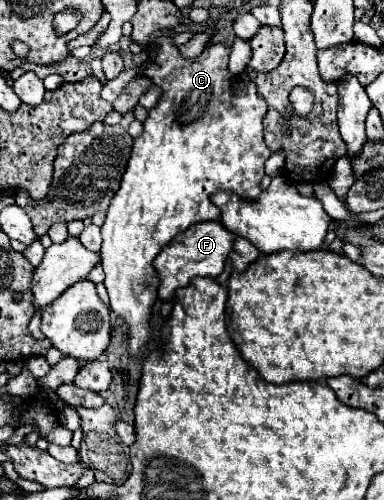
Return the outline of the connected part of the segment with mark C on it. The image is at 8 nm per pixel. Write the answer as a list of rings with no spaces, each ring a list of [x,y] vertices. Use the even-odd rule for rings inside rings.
[[[168,35],[156,37],[160,43],[154,63],[146,69],[156,85],[162,87],[160,103],[150,109],[144,121],[144,133],[134,139],[132,157],[128,169],[122,177],[120,189],[112,197],[106,221],[102,225],[102,261],[106,279],[104,285],[110,295],[110,309],[116,317],[124,319],[128,325],[128,357],[136,357],[140,349],[152,339],[152,303],[158,293],[160,277],[152,265],[154,257],[174,241],[176,235],[200,221],[218,221],[220,209],[212,203],[212,195],[218,191],[232,191],[244,199],[258,199],[262,193],[260,181],[264,177],[264,161],[270,157],[270,149],[262,135],[264,99],[256,93],[254,83],[242,83],[236,75],[228,71],[228,53],[224,45],[212,45],[202,51],[196,59],[182,59],[178,47]]]

